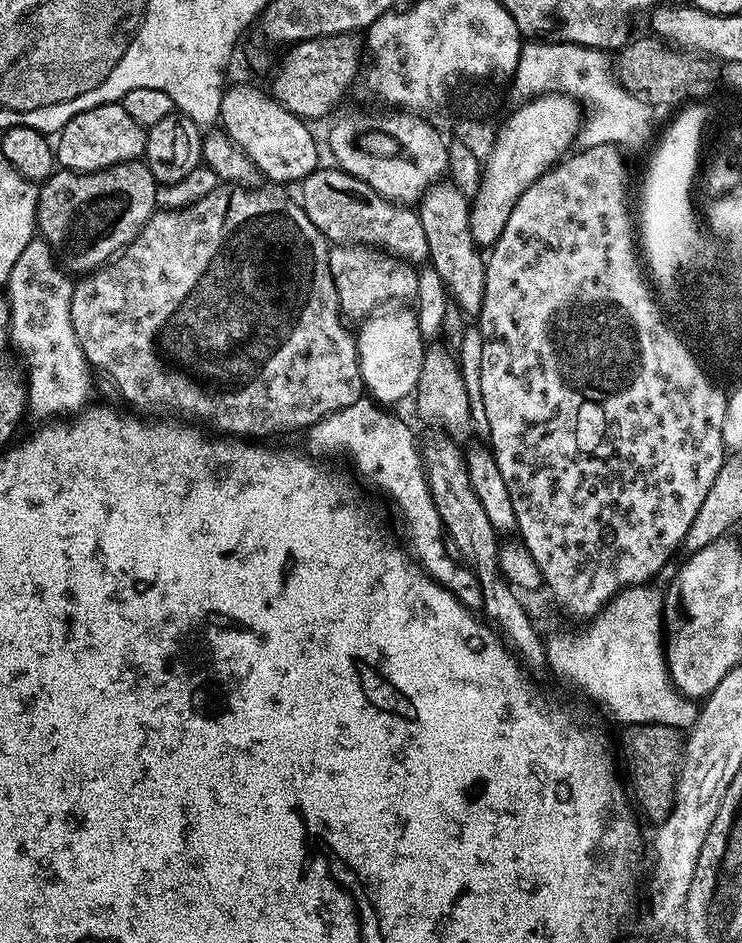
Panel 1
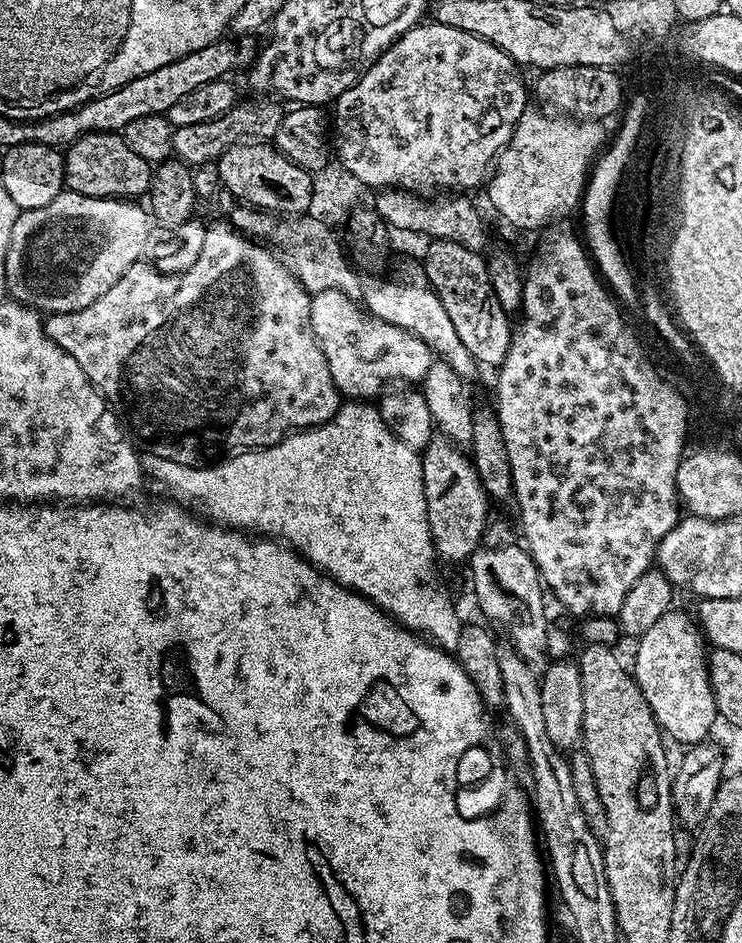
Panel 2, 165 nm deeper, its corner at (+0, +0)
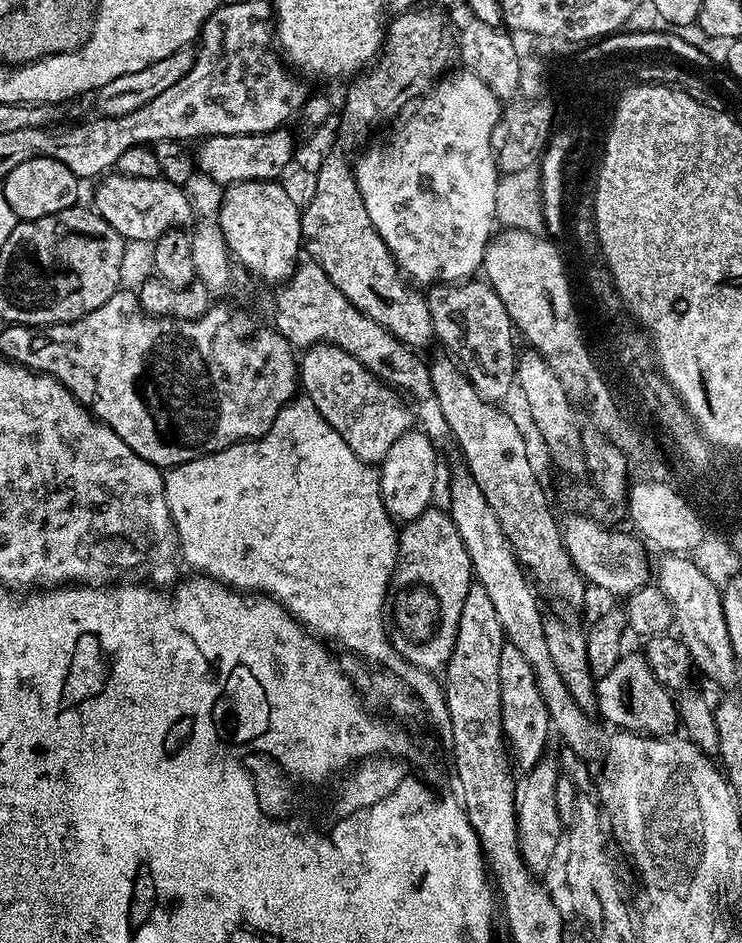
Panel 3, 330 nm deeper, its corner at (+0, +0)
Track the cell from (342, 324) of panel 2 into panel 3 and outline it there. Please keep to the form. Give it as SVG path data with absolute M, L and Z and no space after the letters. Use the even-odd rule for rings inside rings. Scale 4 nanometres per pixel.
M314 344L310 348L303 349L298 360L298 384L303 395L342 434L342 442L354 450L354 454L363 464L379 465L386 458L386 450L402 438L413 427L414 412L406 403L405 397L395 388L389 388L381 380L377 380L372 372L368 372L364 366L350 354L333 344Z

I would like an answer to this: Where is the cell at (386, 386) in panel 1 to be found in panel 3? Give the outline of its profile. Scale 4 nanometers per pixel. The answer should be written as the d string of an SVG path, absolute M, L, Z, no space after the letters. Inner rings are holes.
M409 430L386 450L386 458L380 461L378 471L380 473L380 493L382 502L386 506L389 516L396 522L407 522L421 516L433 503L432 491L436 488L436 450L434 442L421 430Z

